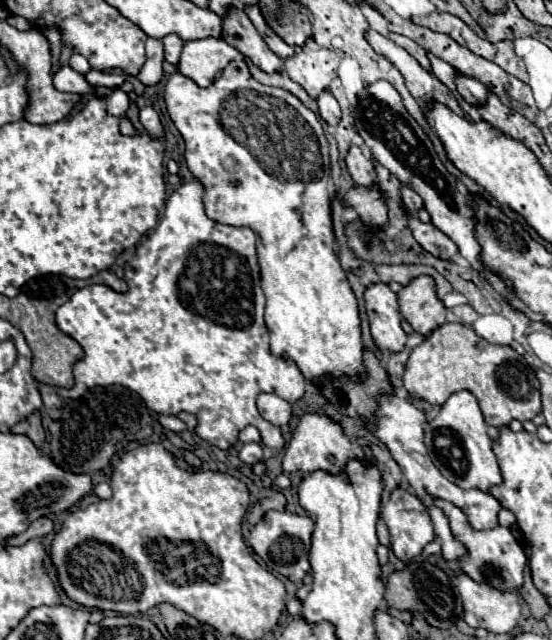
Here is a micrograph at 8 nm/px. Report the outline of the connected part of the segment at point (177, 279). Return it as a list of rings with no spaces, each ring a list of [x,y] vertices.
[[[191,181],[191,183],[183,183],[179,189],[173,191],[173,195],[167,199],[167,205],[165,205],[165,213],[159,221],[159,225],[155,227],[155,231],[151,235],[147,235],[147,241],[145,245],[139,245],[137,251],[135,251],[135,257],[133,261],[129,261],[125,265],[125,283],[127,283],[127,291],[125,293],[117,293],[111,289],[111,287],[94,284],[87,285],[79,291],[75,291],[75,295],[63,303],[59,309],[57,309],[57,327],[63,329],[63,333],[67,333],[69,337],[73,337],[85,351],[85,357],[73,367],[73,375],[75,375],[75,385],[73,389],[67,389],[67,397],[81,397],[85,393],[85,389],[91,389],[91,387],[109,387],[109,385],[123,385],[135,393],[141,395],[141,399],[145,401],[145,405],[159,413],[159,415],[177,415],[179,411],[187,411],[187,413],[193,413],[197,417],[197,427],[195,427],[195,433],[219,447],[219,449],[229,449],[237,443],[237,435],[241,429],[245,429],[247,425],[253,425],[261,431],[261,437],[263,437],[263,443],[267,447],[271,447],[273,451],[281,451],[285,447],[285,439],[281,435],[281,429],[271,425],[269,421],[265,421],[263,417],[259,417],[259,411],[255,407],[255,399],[259,393],[267,391],[267,393],[275,393],[283,399],[287,399],[289,403],[295,403],[303,397],[305,393],[305,379],[303,375],[299,373],[299,369],[293,365],[293,363],[287,363],[287,361],[281,361],[277,359],[275,355],[269,353],[269,331],[267,331],[267,325],[263,321],[263,309],[265,309],[265,295],[261,291],[261,283],[259,283],[259,263],[257,263],[257,251],[255,251],[255,241],[257,241],[257,235],[251,231],[251,229],[229,229],[227,225],[223,223],[215,223],[213,219],[209,219],[205,215],[204,205],[202,202],[204,187],[199,181]]]

